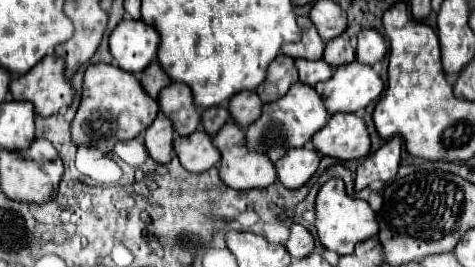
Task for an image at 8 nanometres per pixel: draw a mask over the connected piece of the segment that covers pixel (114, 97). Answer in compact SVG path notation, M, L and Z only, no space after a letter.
M96 63L84 73L84 91L80 109L72 121L72 141L76 145L94 145L108 153L118 141L134 139L140 135L158 115L158 103L146 95L140 81L120 67Z

